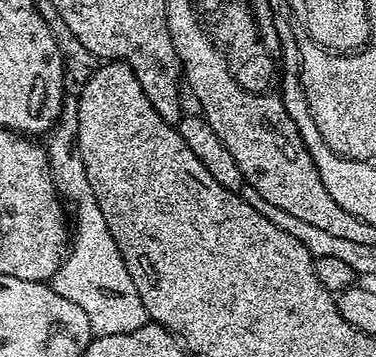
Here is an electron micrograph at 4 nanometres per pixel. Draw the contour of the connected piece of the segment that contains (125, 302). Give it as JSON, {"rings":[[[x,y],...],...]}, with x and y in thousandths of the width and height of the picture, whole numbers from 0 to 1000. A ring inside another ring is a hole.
{"rings":[[[189,269],[173,277],[165,319],[154,328],[154,350],[130,367],[128,389],[120,401],[122,448],[133,471],[133,490],[144,499],[144,524],[154,541],[165,546],[173,574],[191,591],[191,675],[184,681],[176,703],[176,725],[160,739],[160,751],[144,765],[138,798],[149,818],[160,818],[160,829],[170,829],[170,840],[191,840],[191,852],[205,852],[210,863],[223,863],[223,885],[234,885],[239,899],[239,933],[250,941],[306,941],[311,933],[356,930],[378,910],[394,902],[394,882],[383,852],[372,840],[372,818],[362,818],[362,796],[351,796],[351,773],[340,773],[340,751],[330,739],[330,717],[319,706],[319,695],[309,695],[309,672],[298,672],[298,650],[287,650],[287,627],[277,616],[277,594],[266,594],[266,571],[255,571],[255,549],[245,538],[245,515],[234,515],[234,479],[223,471],[223,437],[207,412],[207,280],[205,272]]]}

